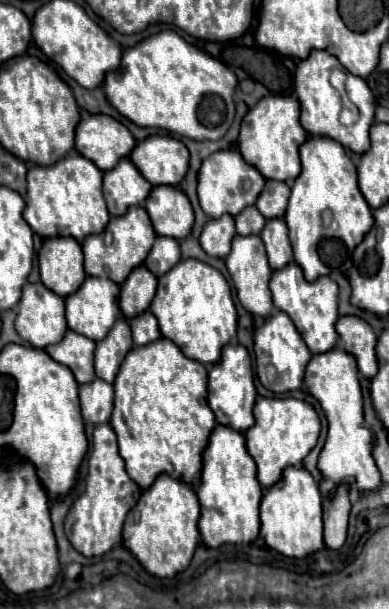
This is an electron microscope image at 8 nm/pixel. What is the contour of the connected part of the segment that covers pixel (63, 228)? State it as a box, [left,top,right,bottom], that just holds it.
[25,156,111,242]

